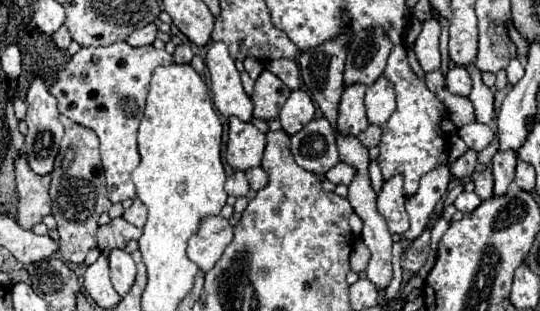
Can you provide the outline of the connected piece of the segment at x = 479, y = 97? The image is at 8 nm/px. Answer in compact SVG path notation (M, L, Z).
M470 63L468 67L468 73L474 81L474 87L472 87L472 93L468 95L468 99L472 101L474 109L476 109L476 121L478 123L486 123L486 125L492 125L496 113L494 113L494 93L490 87L486 87L480 79L480 71L476 69L474 63Z

